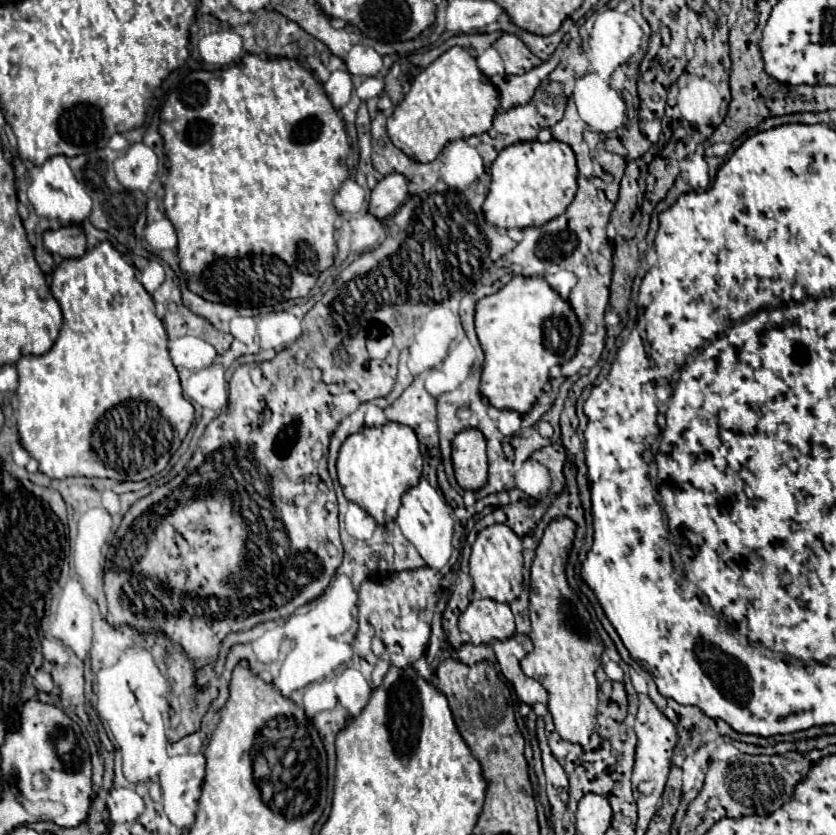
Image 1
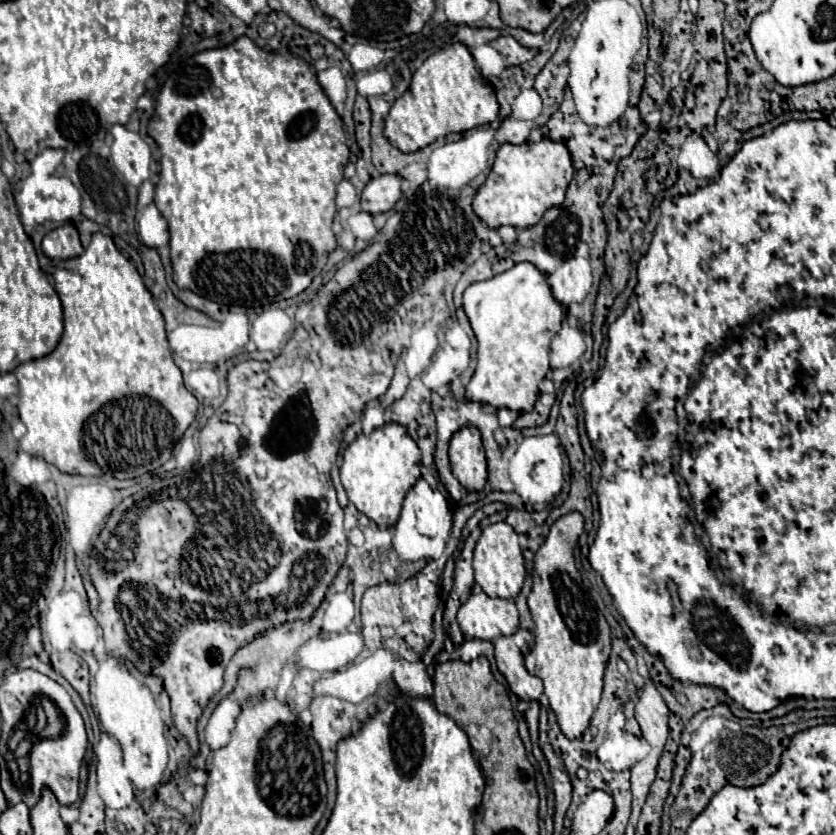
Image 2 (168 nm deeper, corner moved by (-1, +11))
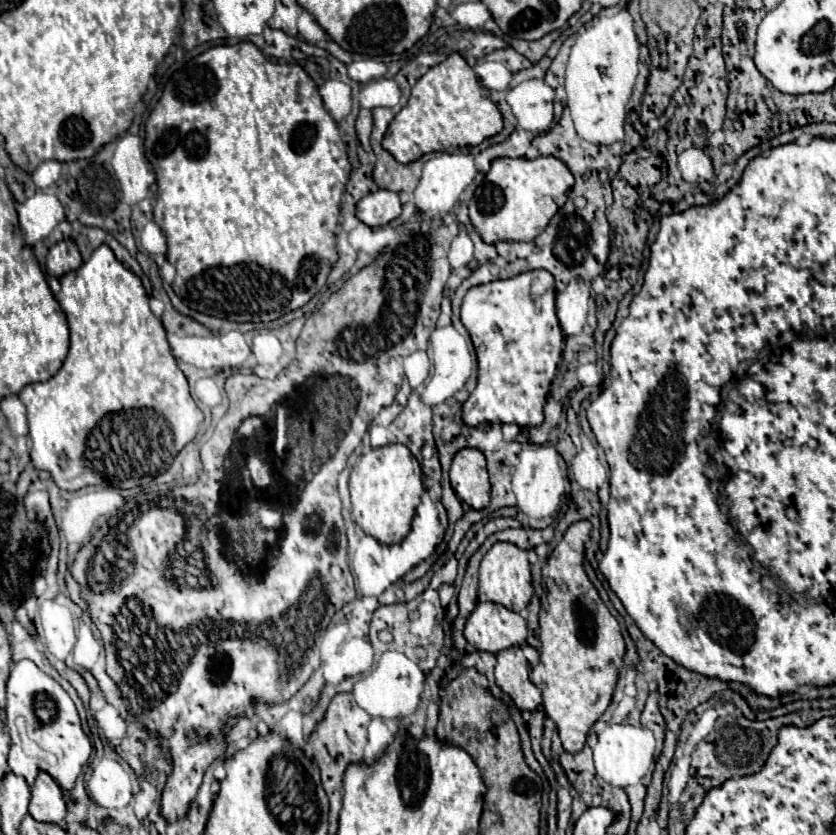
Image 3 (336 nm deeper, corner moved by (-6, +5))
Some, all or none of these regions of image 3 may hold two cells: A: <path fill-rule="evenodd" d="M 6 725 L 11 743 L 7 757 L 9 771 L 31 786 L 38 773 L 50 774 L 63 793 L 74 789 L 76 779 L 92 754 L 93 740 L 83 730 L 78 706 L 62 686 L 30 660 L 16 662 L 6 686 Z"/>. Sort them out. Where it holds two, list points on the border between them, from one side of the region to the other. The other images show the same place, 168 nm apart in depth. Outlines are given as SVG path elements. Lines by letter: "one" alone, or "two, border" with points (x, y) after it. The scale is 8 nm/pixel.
A: one

